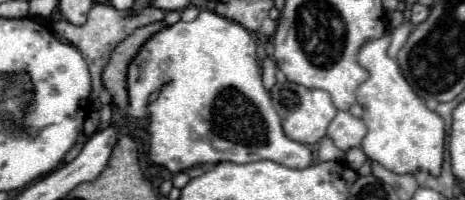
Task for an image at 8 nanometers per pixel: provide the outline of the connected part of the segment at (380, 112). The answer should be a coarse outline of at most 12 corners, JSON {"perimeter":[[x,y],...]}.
{"perimeter":[[391,36],[363,44],[361,150],[395,174],[439,176],[443,118],[399,64]]}

